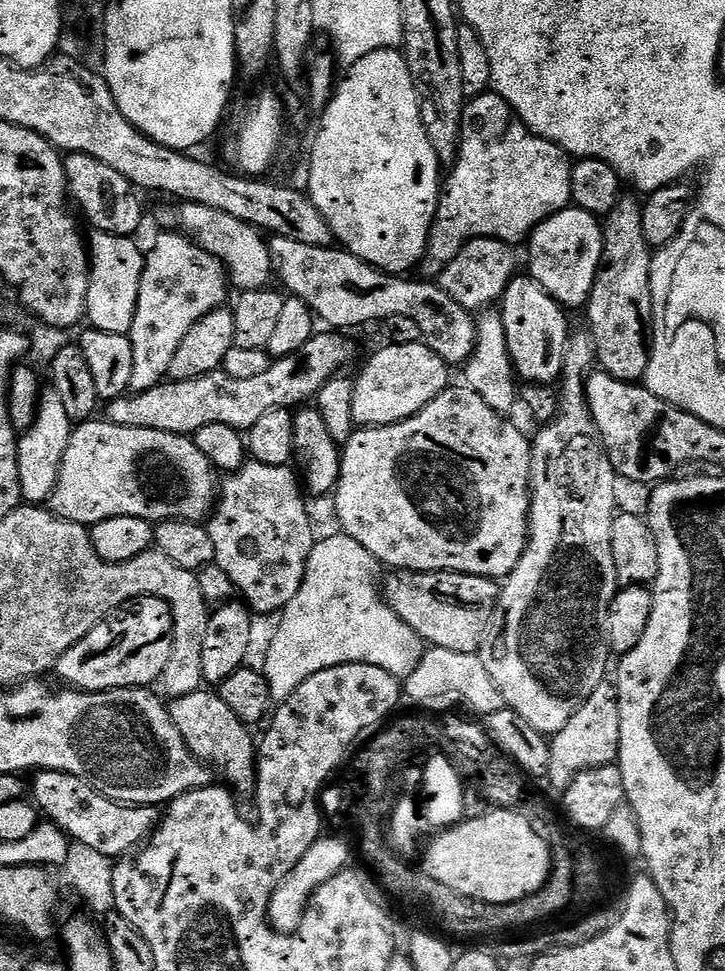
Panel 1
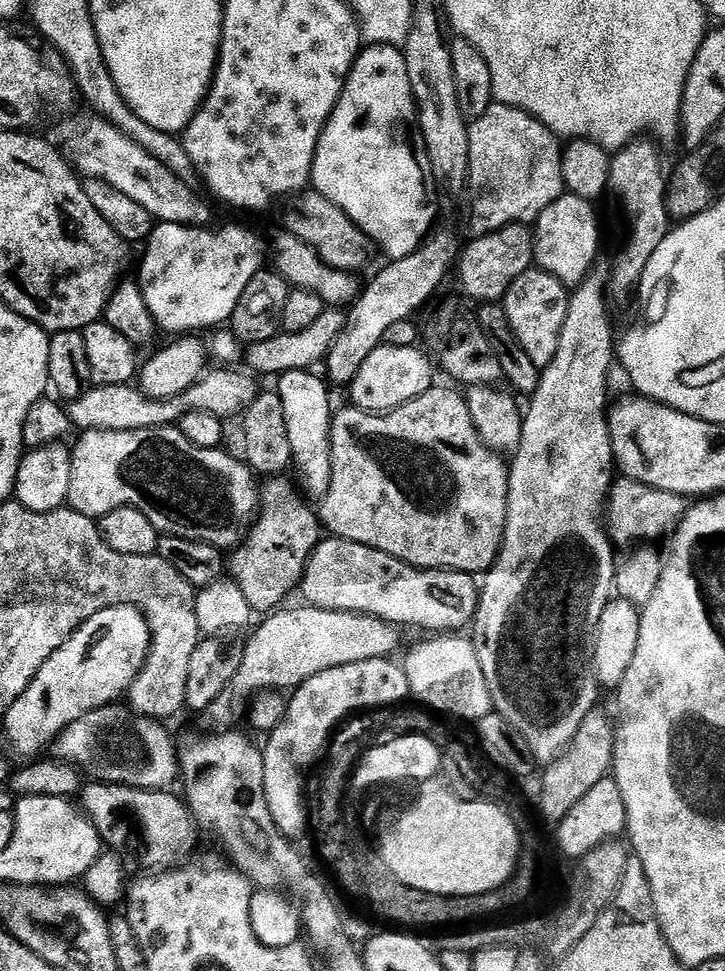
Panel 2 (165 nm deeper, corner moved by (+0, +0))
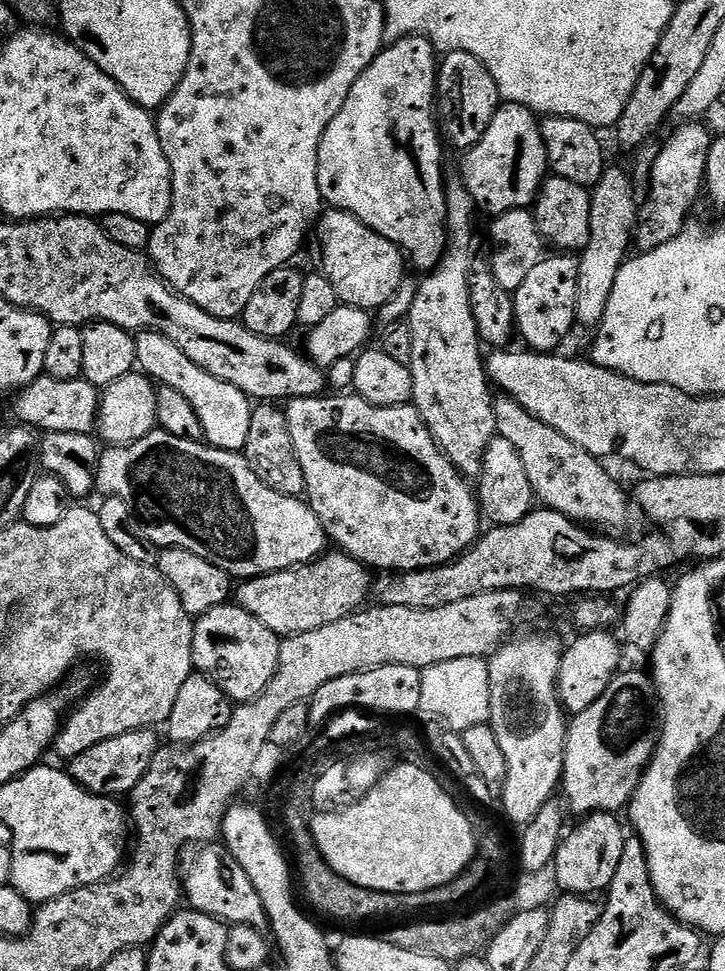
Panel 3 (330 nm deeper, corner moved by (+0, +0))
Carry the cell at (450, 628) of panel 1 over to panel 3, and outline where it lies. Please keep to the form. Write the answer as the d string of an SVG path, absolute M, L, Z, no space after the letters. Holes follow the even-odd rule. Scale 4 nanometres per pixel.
M339 550L329 551L318 560L299 564L297 568L287 568L281 572L271 572L269 576L254 576L243 581L235 589L234 600L246 614L254 614L266 630L274 635L287 638L297 632L318 630L327 624L361 611L365 607L368 592L373 591L374 576L353 556L346 556Z

